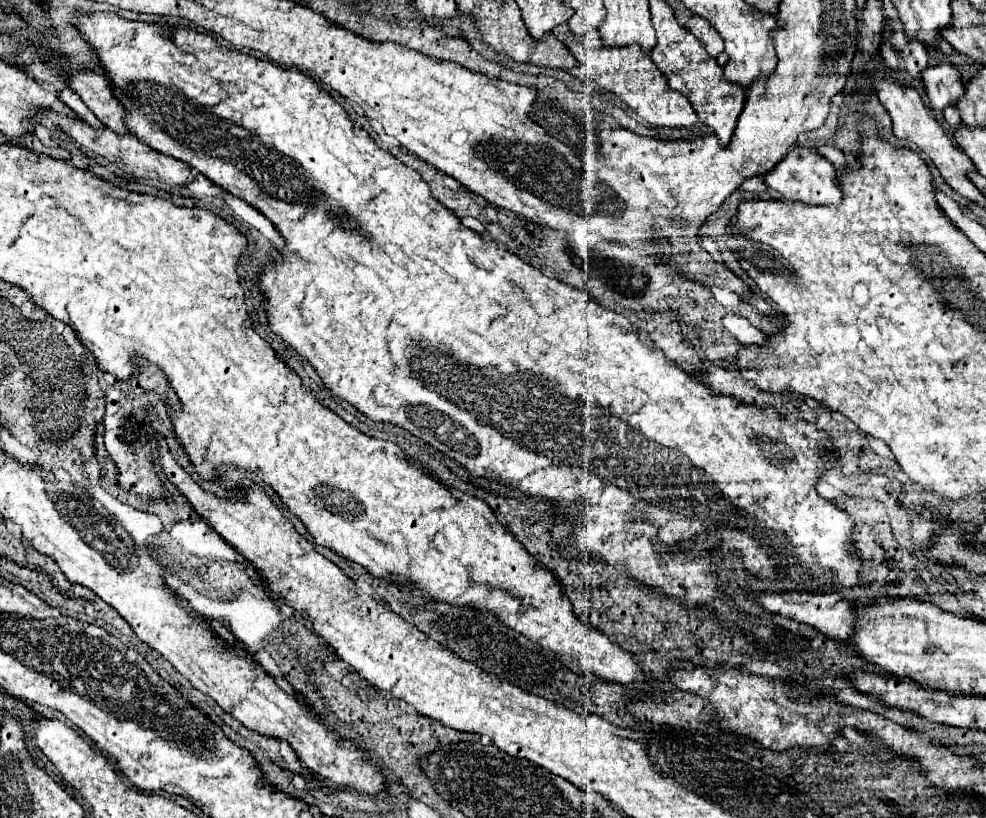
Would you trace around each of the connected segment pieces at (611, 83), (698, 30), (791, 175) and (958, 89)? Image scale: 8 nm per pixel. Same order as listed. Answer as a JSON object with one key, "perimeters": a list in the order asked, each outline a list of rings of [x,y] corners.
{"perimeters":[[[[560,24],[554,28],[556,38],[560,38],[566,48],[572,52],[572,56],[578,60],[572,74],[580,78],[584,84],[598,84],[600,88],[606,88],[614,92],[620,100],[624,100],[638,116],[648,120],[654,126],[662,128],[686,128],[694,130],[698,126],[698,116],[692,104],[686,100],[684,94],[672,92],[668,88],[666,76],[656,68],[652,58],[644,56],[638,46],[626,46],[626,48],[604,48],[600,44],[598,32],[588,32],[584,36],[572,34],[568,30],[568,24]]],[[[688,18],[688,28],[702,40],[706,52],[712,56],[712,58],[718,58],[722,52],[724,52],[724,42],[720,38],[720,34],[704,20],[698,20],[698,18]]],[[[794,148],[788,152],[788,156],[762,180],[772,190],[786,202],[802,202],[810,206],[830,206],[830,204],[840,204],[842,192],[840,186],[836,186],[836,168],[818,152],[812,150],[800,150]]],[[[948,62],[926,68],[922,74],[922,82],[930,100],[930,108],[936,112],[944,112],[948,106],[958,104],[960,96],[964,94],[962,78],[958,70]]]]}

